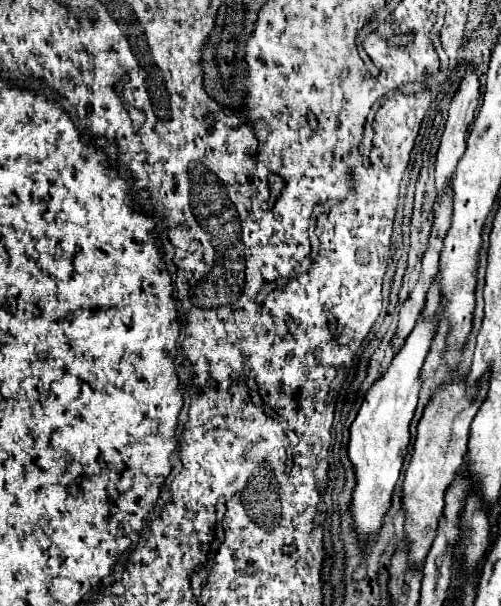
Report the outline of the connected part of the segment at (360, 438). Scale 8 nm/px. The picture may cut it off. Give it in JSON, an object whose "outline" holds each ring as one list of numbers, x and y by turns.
{"outline":[[420,316,416,328,406,338,404,346,394,356,394,360,390,362,386,374,380,380,376,380,374,386,368,390,362,402,362,408,350,426,348,456,356,474,350,516,354,524,352,530,358,538,360,550,368,550,376,544,384,516,390,510,390,498,392,498,396,480,400,476,404,456,408,452,408,442,410,442,408,426,412,422,412,416,418,404,418,390,420,390,418,376,420,376,424,358,430,350,434,330,436,330,436,322,432,318,424,320,424,316]]}

